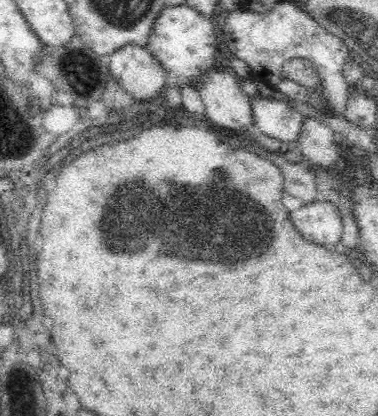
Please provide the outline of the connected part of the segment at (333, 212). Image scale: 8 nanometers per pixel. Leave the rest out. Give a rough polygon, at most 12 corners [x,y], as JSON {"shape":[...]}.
{"shape":[[328,200],[289,215],[306,240],[331,249],[342,217]]}

